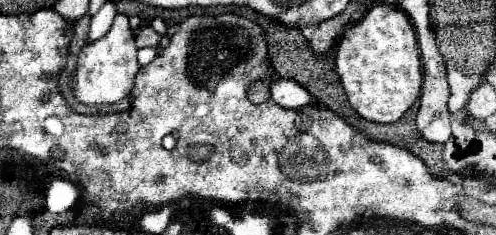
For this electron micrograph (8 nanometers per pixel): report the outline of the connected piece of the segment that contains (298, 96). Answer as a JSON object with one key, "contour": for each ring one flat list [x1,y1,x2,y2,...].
{"contour":[[281,77,271,83,271,97,285,109,299,109,313,103,313,97,309,97,309,93,301,85,297,85,297,81]]}

